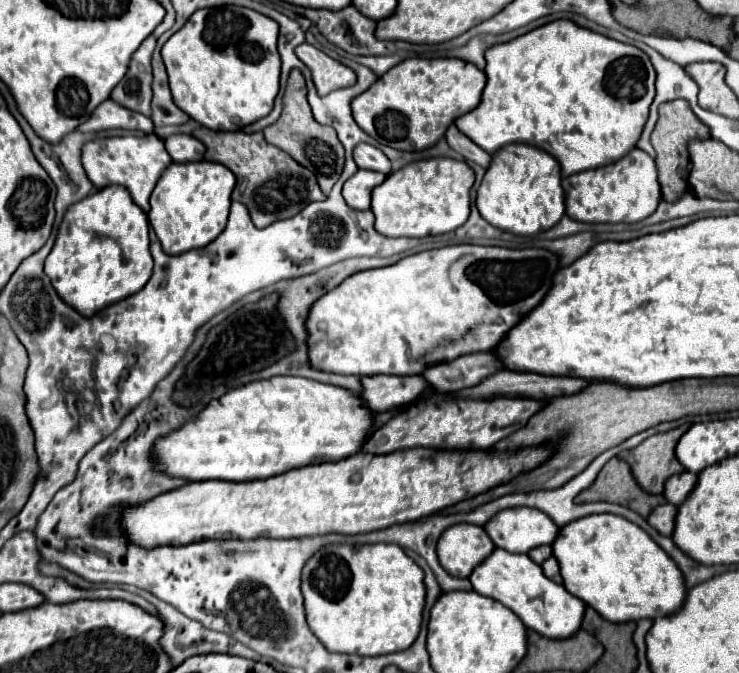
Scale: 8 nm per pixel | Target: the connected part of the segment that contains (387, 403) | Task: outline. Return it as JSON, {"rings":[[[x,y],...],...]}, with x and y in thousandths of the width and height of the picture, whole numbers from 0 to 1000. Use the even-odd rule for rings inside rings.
{"rings":[[[498,559],[490,562],[490,597],[503,612],[530,609],[568,591],[579,571],[571,559]]]}

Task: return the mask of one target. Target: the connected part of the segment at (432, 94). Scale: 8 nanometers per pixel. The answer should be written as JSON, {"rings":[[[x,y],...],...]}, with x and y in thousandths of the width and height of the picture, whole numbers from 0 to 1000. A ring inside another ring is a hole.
{"rings":[[[555,86],[514,113],[495,137],[476,149],[482,184],[520,217],[558,226],[587,217],[614,178],[650,155],[658,110],[620,86]]]}

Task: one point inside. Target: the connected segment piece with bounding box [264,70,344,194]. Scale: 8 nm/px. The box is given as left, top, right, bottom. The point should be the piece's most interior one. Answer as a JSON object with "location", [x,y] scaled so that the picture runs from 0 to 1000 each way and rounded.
{"location":[426,217]}

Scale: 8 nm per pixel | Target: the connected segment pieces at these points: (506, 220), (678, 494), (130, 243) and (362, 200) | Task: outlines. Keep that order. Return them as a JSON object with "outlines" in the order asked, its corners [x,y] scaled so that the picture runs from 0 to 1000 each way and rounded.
{"outlines":[[[[693,214],[666,232],[666,247],[658,253],[647,279],[644,306],[658,330],[701,351],[723,351],[739,345],[758,330],[766,315],[758,244],[736,223],[709,214]]],[[[923,701],[915,707],[907,707],[899,719],[899,737],[907,749],[923,749],[928,743],[928,737],[934,734],[934,728],[942,719],[942,704],[936,701]]],[[[165,276],[138,279],[92,309],[73,368],[62,383],[60,404],[62,410],[68,410],[78,440],[87,449],[92,449],[92,455],[97,455],[103,464],[122,473],[124,467],[141,461],[143,455],[184,437],[203,416],[208,389],[202,370],[202,337],[200,321],[179,300],[173,282],[168,282]]],[[[484,253],[468,273],[465,273],[465,297],[479,312],[501,312],[501,288],[509,276],[514,276],[522,267],[522,259],[501,256],[501,253]]]]}

